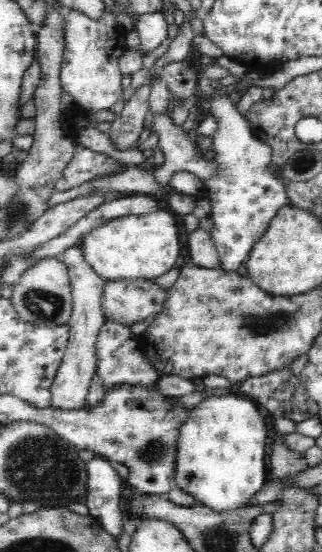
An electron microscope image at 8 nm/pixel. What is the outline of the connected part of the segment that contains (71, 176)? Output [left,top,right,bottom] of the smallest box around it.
[54,143,123,192]

